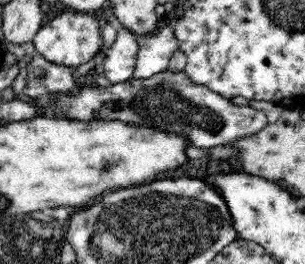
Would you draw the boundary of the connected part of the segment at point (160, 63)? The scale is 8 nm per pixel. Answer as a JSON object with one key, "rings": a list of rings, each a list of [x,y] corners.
{"rings":[[[167,24],[159,27],[153,36],[139,39],[134,78],[151,78],[153,74],[167,70],[170,58],[178,48],[175,34]]]}

